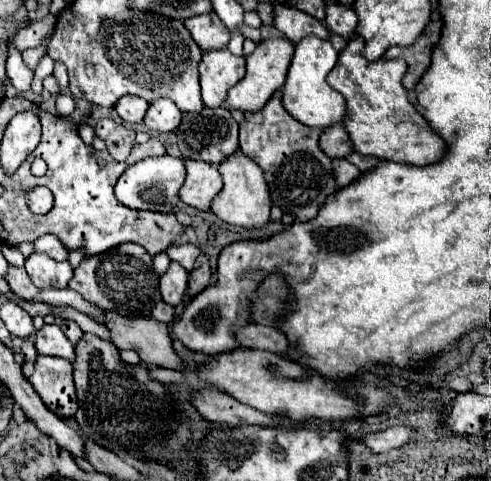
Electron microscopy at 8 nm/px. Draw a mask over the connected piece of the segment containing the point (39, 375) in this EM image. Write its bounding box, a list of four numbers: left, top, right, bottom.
[28,356,78,418]

